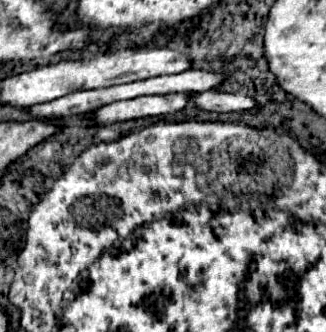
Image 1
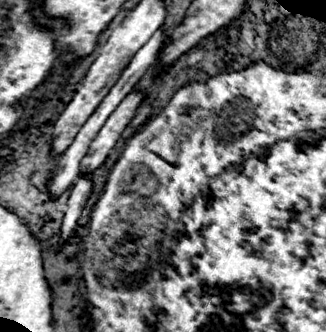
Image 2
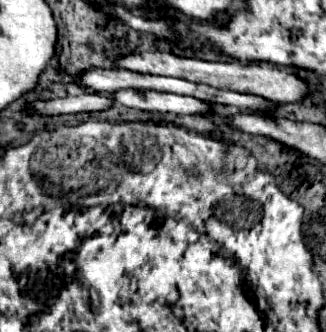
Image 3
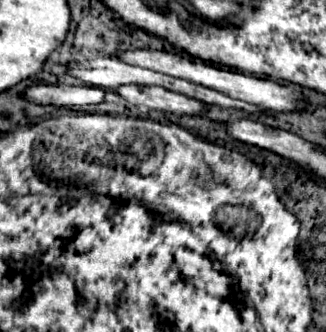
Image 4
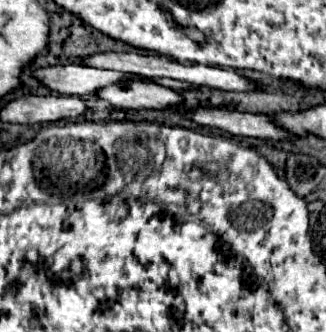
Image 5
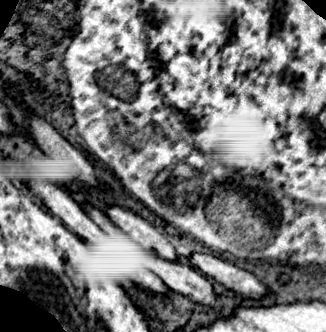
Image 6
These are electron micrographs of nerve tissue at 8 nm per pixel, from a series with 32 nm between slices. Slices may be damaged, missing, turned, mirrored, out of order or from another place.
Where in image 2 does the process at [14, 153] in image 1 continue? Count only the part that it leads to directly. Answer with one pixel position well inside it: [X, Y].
[221, 2]

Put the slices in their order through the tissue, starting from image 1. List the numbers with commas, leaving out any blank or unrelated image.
1, 2, 3, 4, 6, 5

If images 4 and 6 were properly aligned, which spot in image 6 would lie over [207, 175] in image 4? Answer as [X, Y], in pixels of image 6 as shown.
[127, 139]

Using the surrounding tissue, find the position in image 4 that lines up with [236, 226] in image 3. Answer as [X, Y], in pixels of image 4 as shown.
[229, 233]

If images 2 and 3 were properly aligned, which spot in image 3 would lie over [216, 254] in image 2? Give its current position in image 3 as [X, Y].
[105, 251]

